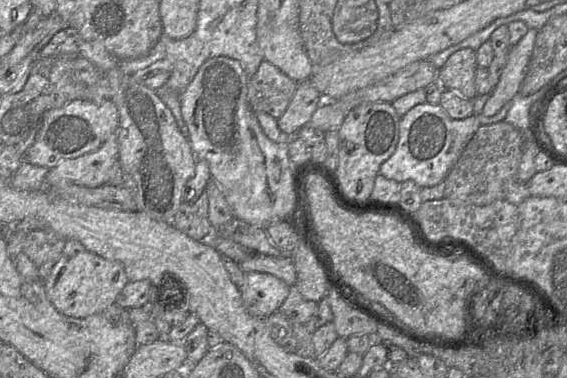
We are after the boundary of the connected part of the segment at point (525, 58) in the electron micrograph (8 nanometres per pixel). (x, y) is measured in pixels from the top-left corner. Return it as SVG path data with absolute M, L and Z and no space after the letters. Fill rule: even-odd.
M529 28L522 39L516 45L511 46L499 82L492 89L490 97L483 106L483 116L496 115L507 102L512 101L518 94L527 73L537 32L535 29Z

